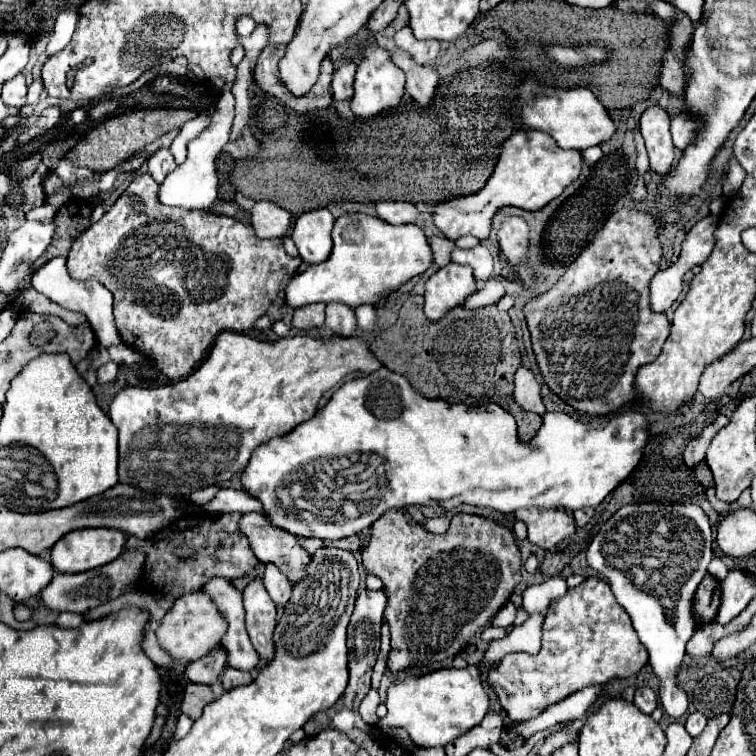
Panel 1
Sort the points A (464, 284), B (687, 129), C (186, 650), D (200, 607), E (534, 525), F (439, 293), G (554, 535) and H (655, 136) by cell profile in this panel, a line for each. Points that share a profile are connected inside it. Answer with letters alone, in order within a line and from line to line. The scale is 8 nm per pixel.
A F
B
C D
E G
H

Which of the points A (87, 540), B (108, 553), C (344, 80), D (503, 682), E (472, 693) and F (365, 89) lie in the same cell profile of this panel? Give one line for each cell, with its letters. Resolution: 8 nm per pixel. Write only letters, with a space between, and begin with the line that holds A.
A B
C
D
E
F

